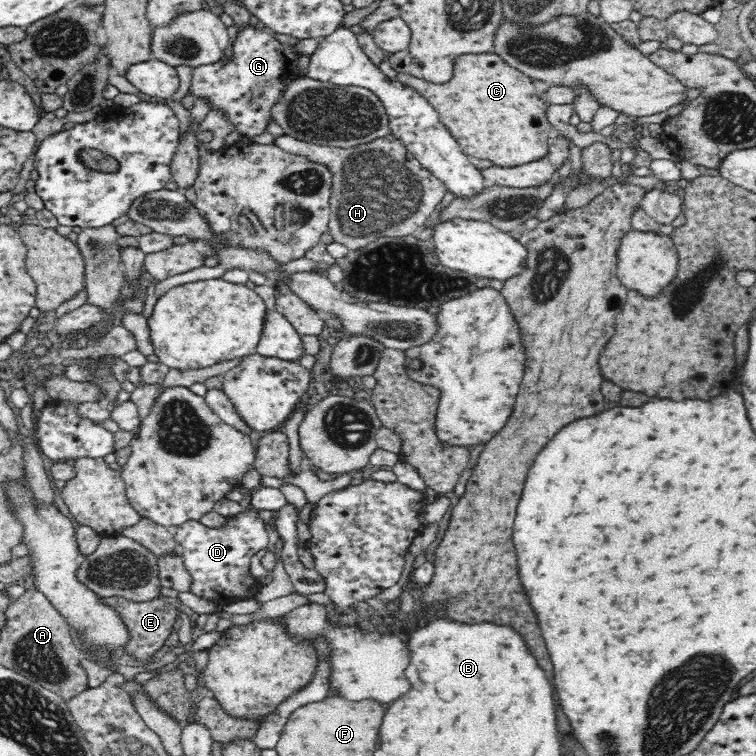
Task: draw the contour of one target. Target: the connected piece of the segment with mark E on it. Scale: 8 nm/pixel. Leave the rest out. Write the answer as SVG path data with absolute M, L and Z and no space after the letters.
M102 597L102 601L110 605L110 607L114 607L114 609L120 613L122 621L124 621L128 629L130 629L130 642L124 646L124 649L145 663L150 661L150 656L152 656L154 652L164 644L168 636L172 634L173 624L178 618L178 609L160 598L154 598L148 602L134 602L122 597Z

